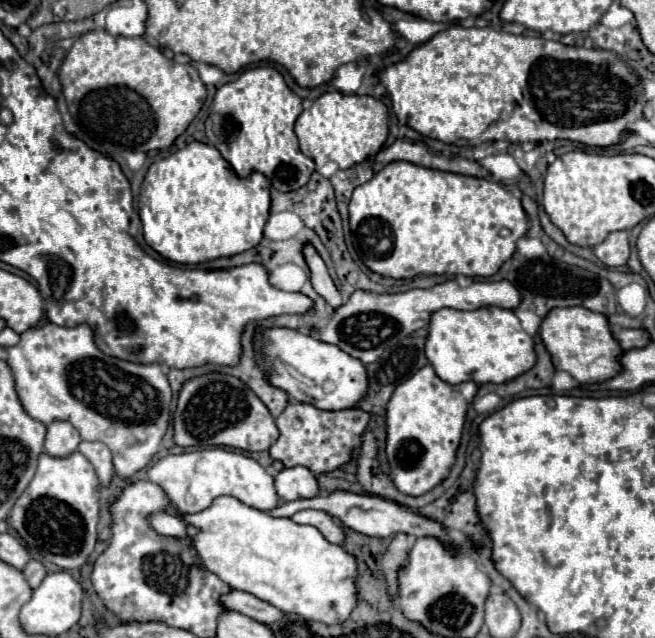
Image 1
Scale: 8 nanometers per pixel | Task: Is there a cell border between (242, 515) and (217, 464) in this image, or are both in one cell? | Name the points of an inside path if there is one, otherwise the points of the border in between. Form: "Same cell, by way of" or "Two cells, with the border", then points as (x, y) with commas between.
Two cells, with the border (180, 513), (200, 512), (202, 509), (208, 508), (215, 498), (222, 495), (234, 496), (251, 508), (268, 511)

